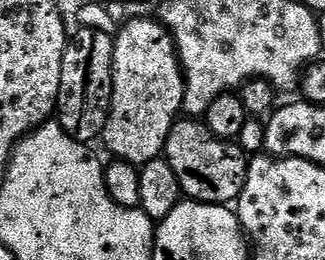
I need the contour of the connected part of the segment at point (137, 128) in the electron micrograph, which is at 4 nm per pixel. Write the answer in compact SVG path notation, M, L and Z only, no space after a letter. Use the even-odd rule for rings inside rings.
M135 18L118 27L114 35L113 96L111 115L101 142L121 162L142 164L160 157L167 149L167 137L183 109L183 68L167 27L162 21Z

